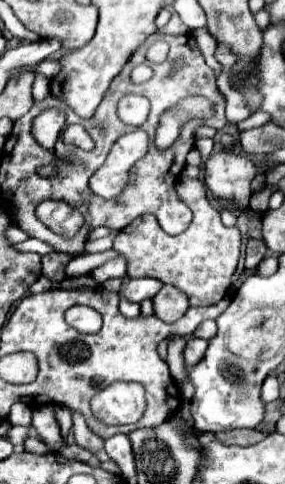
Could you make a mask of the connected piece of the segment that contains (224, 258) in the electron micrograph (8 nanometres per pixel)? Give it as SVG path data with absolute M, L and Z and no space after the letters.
M182 175L176 183L180 199L192 209L194 219L180 235L168 235L160 229L152 215L138 217L114 239L114 249L126 257L126 273L134 277L152 277L174 285L188 295L190 307L218 303L232 285L232 275L238 265L242 235L238 227L224 227L218 209L214 209L208 189L200 179Z

